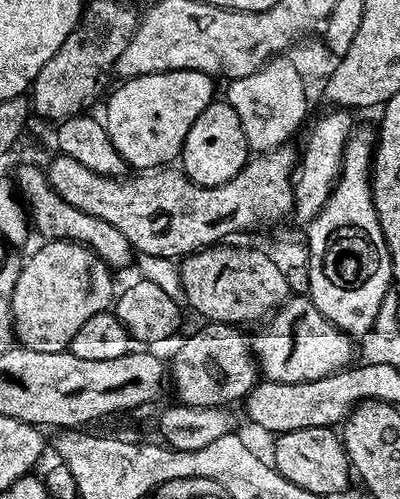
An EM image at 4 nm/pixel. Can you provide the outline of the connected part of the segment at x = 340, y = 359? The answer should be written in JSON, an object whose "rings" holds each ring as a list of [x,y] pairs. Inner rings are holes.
{"rings":[[[289,295],[288,299],[271,313],[267,324],[268,328],[262,329],[250,340],[252,354],[265,380],[314,382],[318,378],[331,376],[333,372],[340,372],[353,363],[353,337],[333,326],[307,295]]]}

